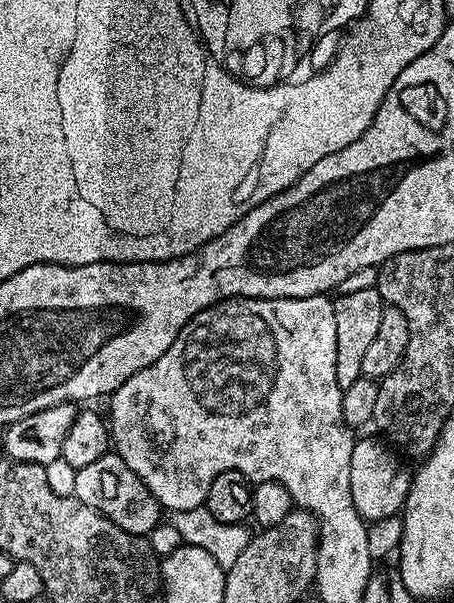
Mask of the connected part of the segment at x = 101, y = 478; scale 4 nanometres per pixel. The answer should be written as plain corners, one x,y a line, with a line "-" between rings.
113,451
96,459
96,463
88,463
88,467
77,470
74,496
112,523
116,523
125,533
148,535
164,516
164,510
152,495
152,491
144,487
132,467
128,467
128,463
124,463
124,459
120,459

